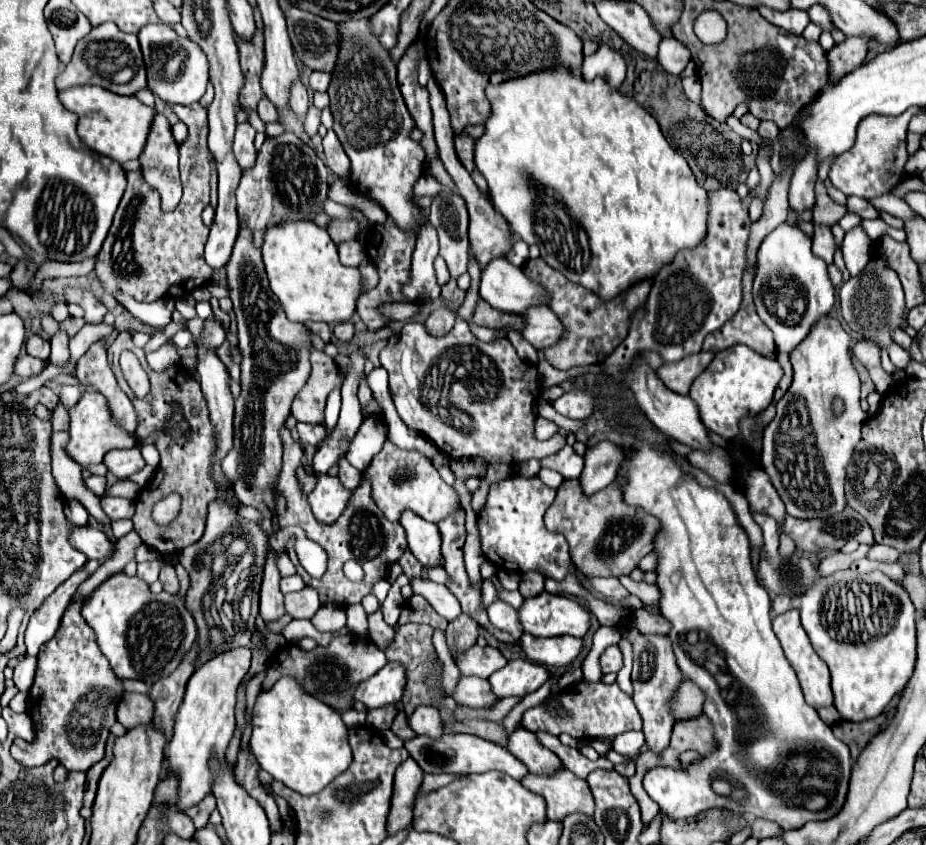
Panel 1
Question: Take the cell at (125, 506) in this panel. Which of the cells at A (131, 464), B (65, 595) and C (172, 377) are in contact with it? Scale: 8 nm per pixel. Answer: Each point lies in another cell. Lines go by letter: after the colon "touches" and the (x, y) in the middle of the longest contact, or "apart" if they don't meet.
A: apart
B: apart
C: touches (134, 509)

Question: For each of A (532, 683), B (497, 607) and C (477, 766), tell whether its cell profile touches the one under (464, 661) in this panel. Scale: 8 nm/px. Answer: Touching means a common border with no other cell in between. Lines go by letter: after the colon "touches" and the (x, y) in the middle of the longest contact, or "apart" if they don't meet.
A: touches (498, 669)
B: apart
C: apart

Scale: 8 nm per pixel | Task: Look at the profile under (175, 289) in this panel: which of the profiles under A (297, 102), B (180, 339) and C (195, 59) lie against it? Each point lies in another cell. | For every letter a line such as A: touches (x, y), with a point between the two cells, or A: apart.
A: apart
B: apart
C: touches (190, 104)

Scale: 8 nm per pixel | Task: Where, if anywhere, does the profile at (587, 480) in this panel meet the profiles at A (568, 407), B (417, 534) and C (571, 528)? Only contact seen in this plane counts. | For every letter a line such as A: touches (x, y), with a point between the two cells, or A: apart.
A: apart
B: apart
C: touches (598, 490)

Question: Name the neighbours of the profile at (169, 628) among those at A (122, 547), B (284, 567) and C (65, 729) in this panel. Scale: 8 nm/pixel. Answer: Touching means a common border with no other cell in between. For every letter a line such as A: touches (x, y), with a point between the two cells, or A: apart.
A: touches (102, 583)
B: apart
C: touches (97, 643)

